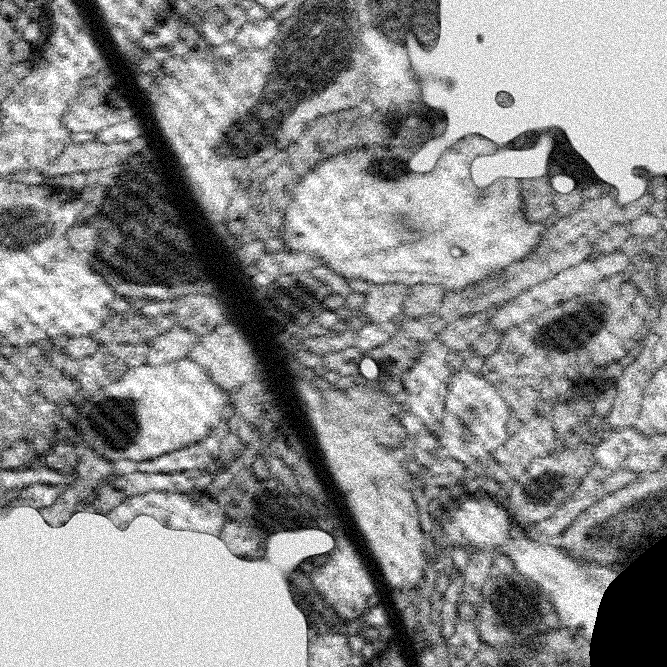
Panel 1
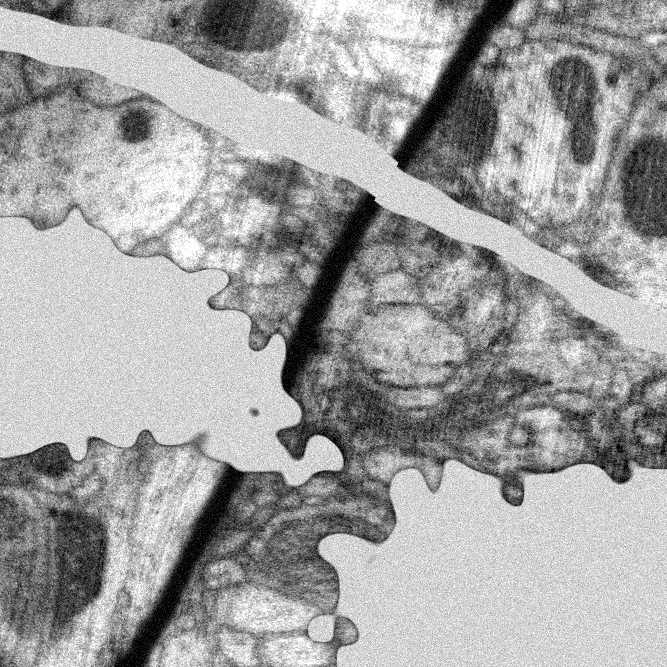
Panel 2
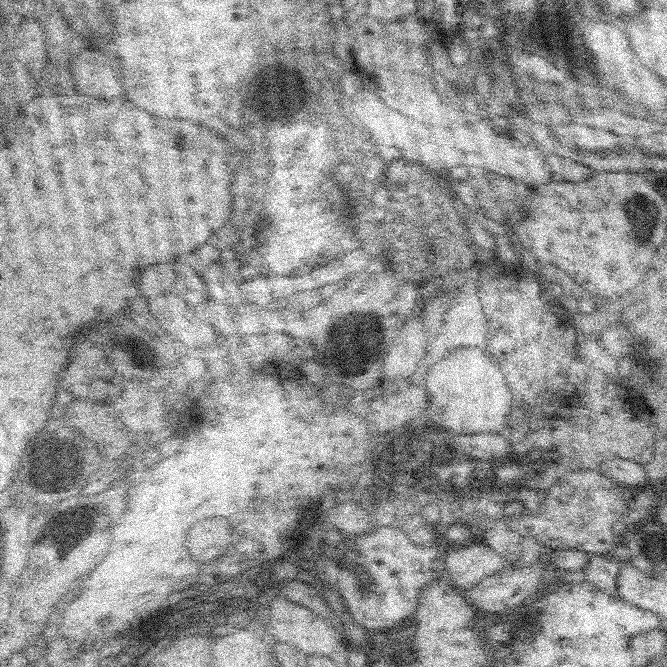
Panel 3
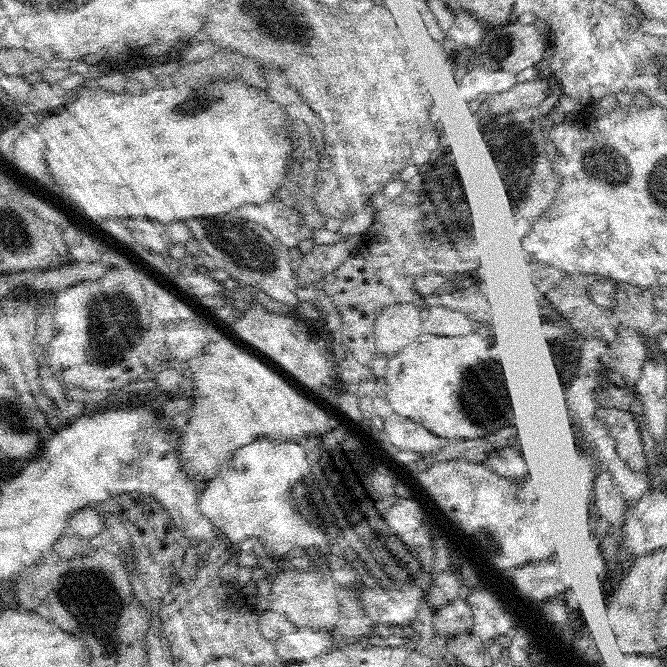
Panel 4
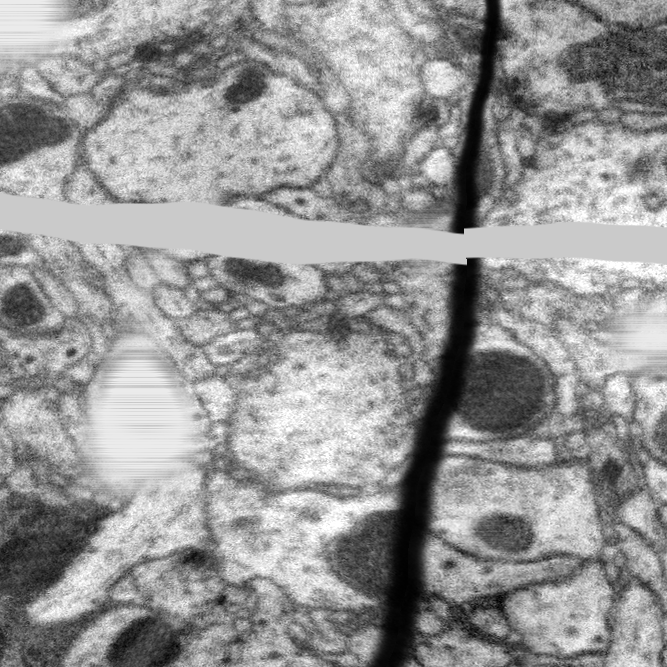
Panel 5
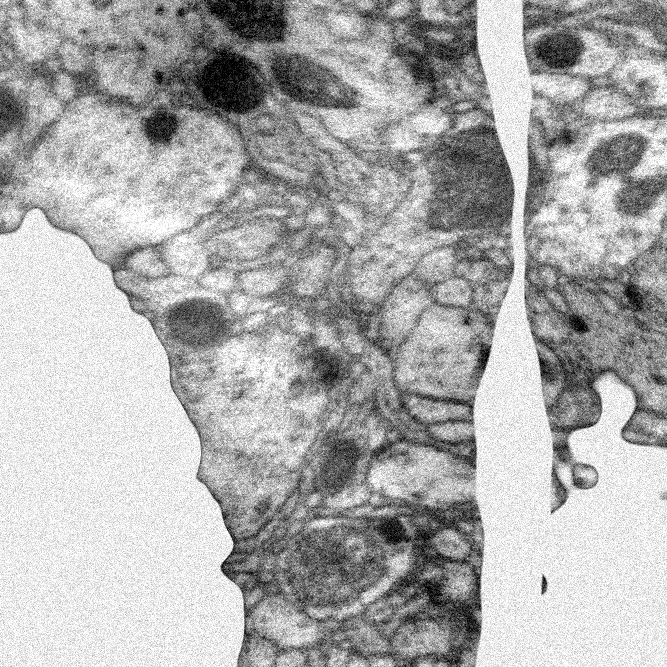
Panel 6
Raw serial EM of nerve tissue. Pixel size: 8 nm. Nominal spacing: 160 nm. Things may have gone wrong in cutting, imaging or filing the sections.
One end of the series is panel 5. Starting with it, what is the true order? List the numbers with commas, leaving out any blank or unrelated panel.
5, 4, 1, 6, 2, 3

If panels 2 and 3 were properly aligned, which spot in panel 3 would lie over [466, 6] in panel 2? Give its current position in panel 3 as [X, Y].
[464, 89]

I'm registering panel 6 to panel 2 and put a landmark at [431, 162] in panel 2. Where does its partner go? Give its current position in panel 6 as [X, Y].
[460, 216]

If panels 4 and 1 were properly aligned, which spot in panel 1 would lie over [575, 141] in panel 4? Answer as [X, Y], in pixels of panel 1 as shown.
[51, 211]

